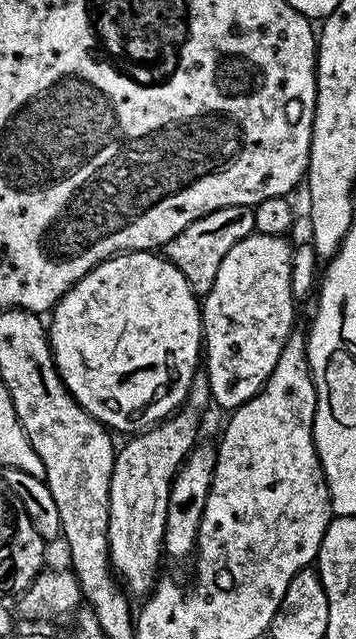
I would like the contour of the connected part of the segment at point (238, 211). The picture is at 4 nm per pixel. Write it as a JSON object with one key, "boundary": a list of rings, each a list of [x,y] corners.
{"boundary":[[[228,205],[224,209],[216,209],[184,228],[172,241],[168,241],[164,254],[180,273],[190,282],[195,295],[205,297],[212,289],[212,281],[216,281],[216,269],[220,269],[220,261],[228,254],[228,249],[236,245],[236,241],[244,241],[244,237],[255,234],[254,207],[244,205]]]}

